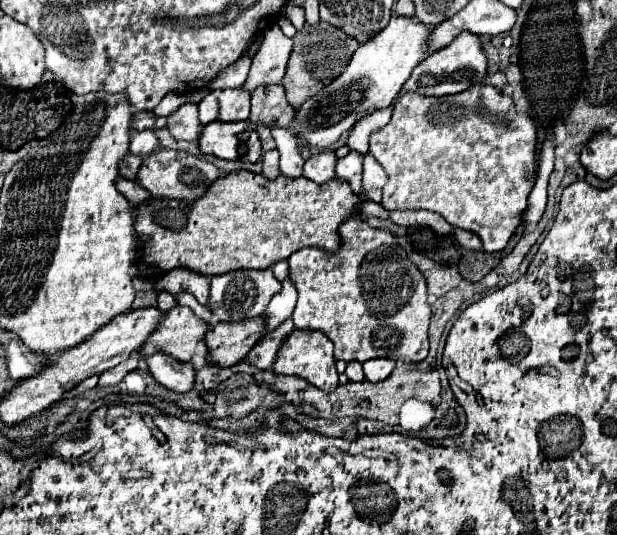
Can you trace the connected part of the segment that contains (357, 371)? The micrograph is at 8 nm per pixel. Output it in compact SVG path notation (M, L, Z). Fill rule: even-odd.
M349 362L347 364L347 370L345 370L347 378L353 380L353 382L363 382L365 380L365 374L363 374L363 366L359 362Z

